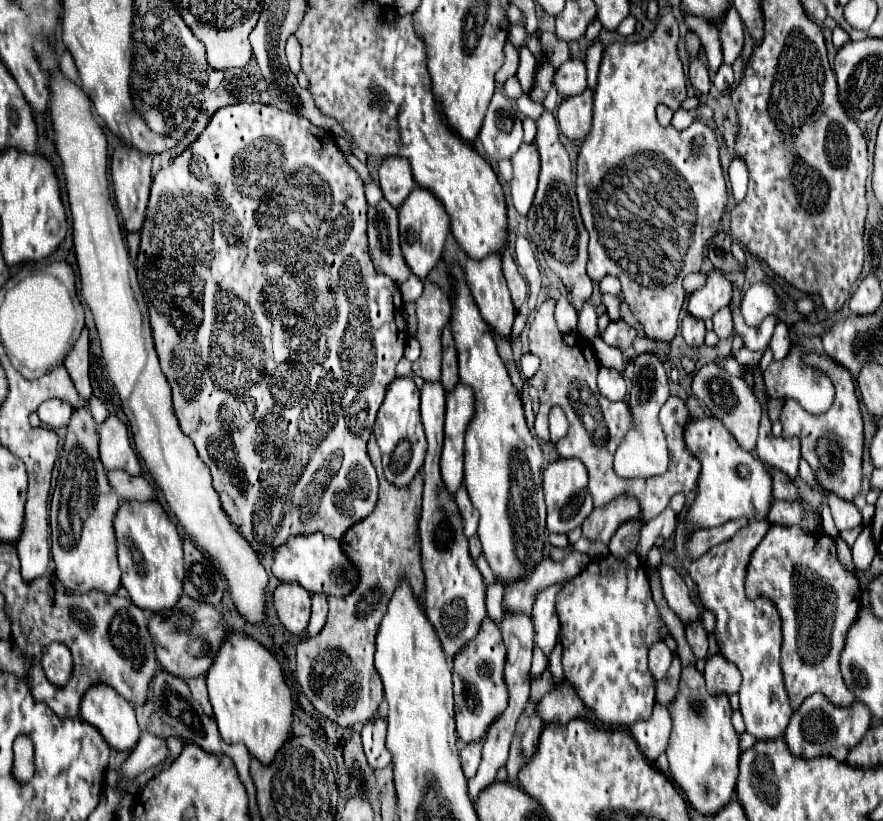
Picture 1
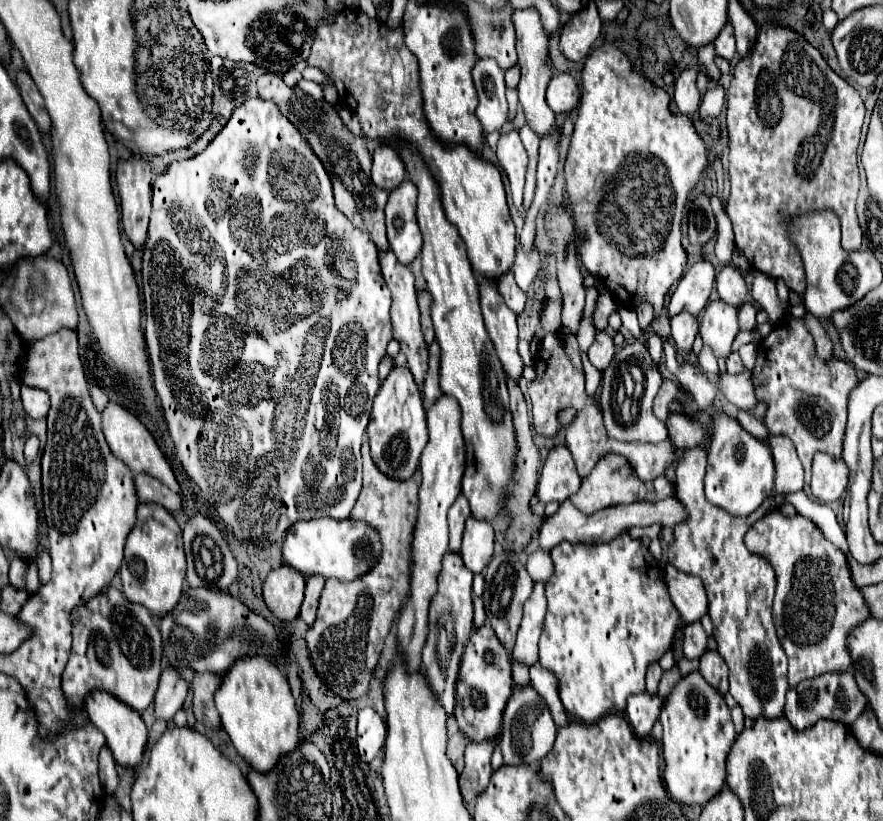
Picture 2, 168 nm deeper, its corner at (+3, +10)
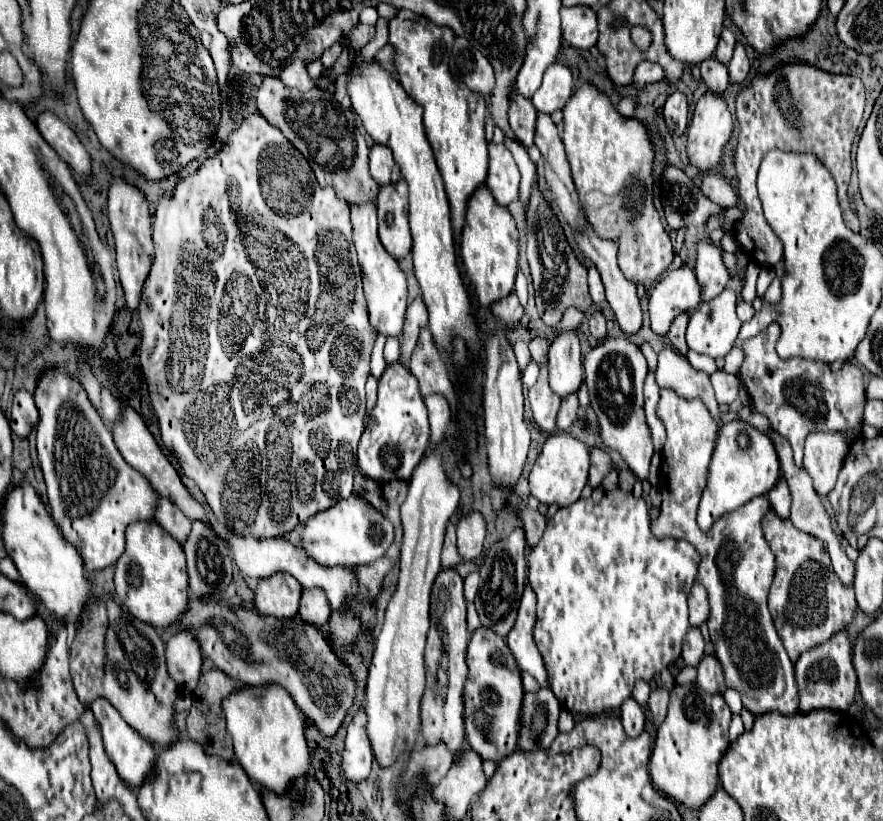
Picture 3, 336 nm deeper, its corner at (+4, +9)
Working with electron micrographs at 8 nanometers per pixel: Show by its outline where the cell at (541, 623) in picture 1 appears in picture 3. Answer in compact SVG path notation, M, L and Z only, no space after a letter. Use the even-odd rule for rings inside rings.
M530 586L524 588L522 604L518 610L518 620L512 628L512 632L506 636L506 642L520 666L520 670L532 674L540 686L548 686L548 672L544 670L544 660L534 644L532 630L536 622L536 594Z

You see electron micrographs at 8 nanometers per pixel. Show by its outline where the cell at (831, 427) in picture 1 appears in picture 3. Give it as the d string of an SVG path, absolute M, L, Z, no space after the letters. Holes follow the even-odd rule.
M772 322L766 330L748 338L742 344L746 352L742 374L752 394L752 406L768 416L774 430L790 442L796 464L802 464L804 438L810 432L822 430L852 434L852 430L860 430L866 392L862 382L862 370L852 362L844 362L840 374L834 374L824 362L808 362L806 358L782 360L774 350L778 332L778 324Z

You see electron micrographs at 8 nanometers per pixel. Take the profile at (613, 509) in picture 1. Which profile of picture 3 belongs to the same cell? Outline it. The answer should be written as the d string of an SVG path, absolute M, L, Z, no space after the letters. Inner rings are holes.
M598 446L590 448L590 478L588 478L590 484L600 486L604 476L610 472L610 468L612 468L612 460L610 460L608 452Z

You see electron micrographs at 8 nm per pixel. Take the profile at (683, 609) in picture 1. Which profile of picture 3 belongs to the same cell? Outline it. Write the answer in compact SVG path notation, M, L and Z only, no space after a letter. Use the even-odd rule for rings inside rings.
M694 582L690 596L688 596L688 606L690 606L690 624L692 626L700 626L708 620L708 614L710 614L708 596L706 596L704 586L700 586L700 582Z

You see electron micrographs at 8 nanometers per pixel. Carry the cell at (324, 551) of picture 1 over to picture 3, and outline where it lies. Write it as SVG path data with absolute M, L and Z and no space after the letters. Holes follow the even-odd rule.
M358 494L338 500L328 510L312 516L302 532L302 548L322 566L366 566L382 558L394 540L392 524Z

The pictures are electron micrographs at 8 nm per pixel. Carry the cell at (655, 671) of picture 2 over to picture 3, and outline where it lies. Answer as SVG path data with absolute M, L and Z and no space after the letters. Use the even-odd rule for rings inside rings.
M636 682L636 686L632 688L632 698L636 700L636 702L640 702L640 706L644 708L646 704L648 704L648 696L650 696L650 686L648 686L648 682Z

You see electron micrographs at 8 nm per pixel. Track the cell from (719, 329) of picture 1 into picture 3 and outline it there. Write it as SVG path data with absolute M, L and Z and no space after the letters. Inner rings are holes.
M726 288L722 294L718 294L716 298L702 302L692 314L690 314L690 324L688 324L688 332L686 332L686 342L688 348L700 352L700 354L708 354L712 358L720 358L726 356L736 338L738 338L738 330L740 330L740 320L736 316L736 294Z

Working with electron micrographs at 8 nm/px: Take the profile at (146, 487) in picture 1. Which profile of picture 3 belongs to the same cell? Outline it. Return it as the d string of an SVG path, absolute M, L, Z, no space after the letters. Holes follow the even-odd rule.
M158 498L158 510L156 510L156 522L180 544L186 542L188 530L190 530L190 520L180 514L180 510L166 498Z

